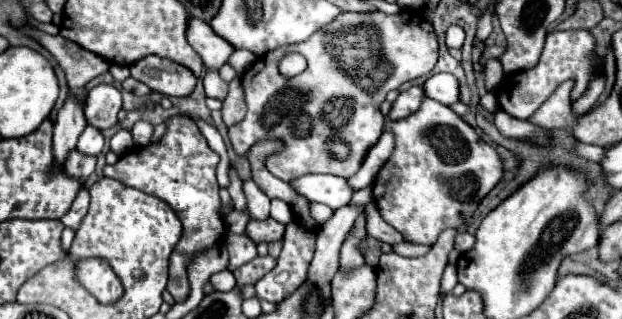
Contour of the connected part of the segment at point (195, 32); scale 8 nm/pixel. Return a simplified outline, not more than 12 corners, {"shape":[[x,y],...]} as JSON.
{"shape":[[208,22],[188,26],[188,42],[208,72],[226,64],[234,48]]}

